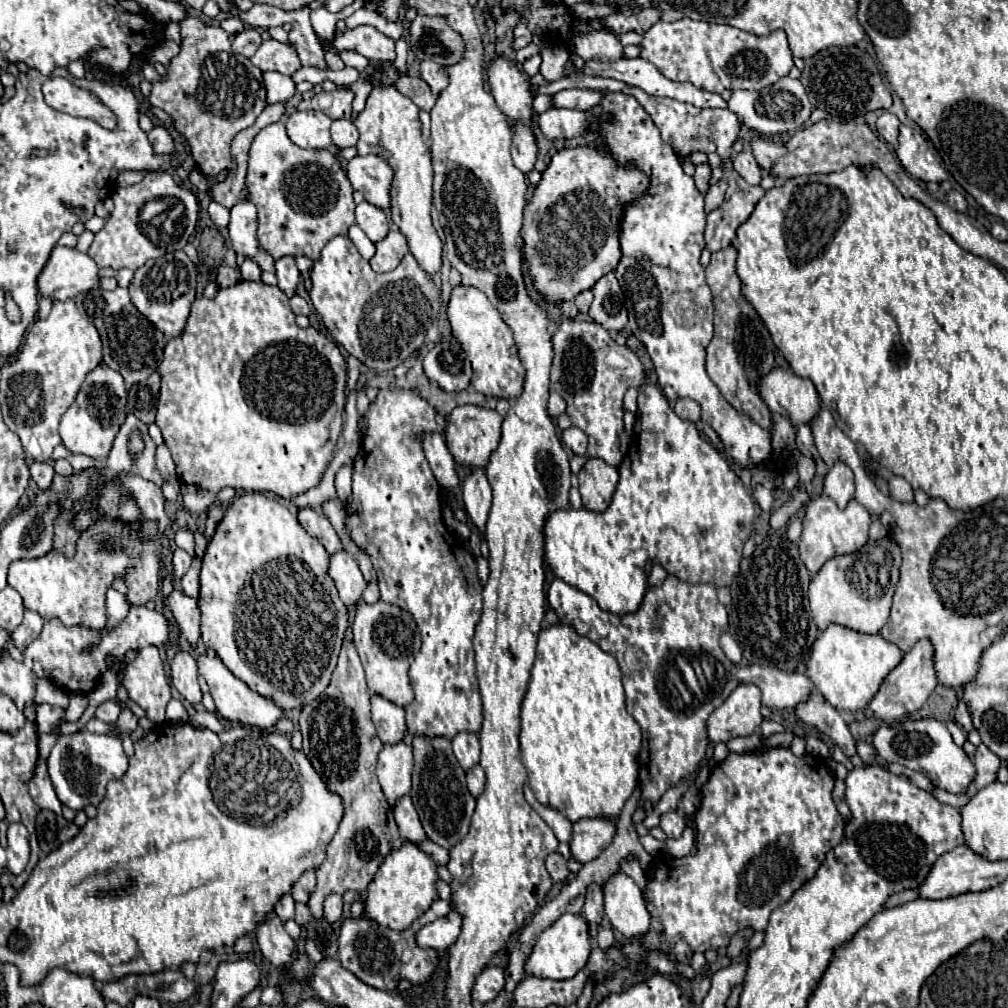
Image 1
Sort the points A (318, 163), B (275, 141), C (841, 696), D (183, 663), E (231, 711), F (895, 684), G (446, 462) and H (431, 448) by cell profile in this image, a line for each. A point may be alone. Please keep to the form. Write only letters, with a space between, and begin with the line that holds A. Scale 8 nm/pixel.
A B
C
D
E
F
G H

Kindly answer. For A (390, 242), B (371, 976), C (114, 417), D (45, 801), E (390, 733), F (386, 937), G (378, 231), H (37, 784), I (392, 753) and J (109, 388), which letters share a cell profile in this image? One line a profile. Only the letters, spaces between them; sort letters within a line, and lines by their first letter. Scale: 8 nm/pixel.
A
B F
C J
D H
E
G
I

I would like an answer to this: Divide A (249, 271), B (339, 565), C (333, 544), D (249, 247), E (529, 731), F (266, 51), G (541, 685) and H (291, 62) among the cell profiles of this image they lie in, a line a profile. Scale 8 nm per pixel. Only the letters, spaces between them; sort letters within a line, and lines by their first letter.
A
B
C
D
E G
F H

